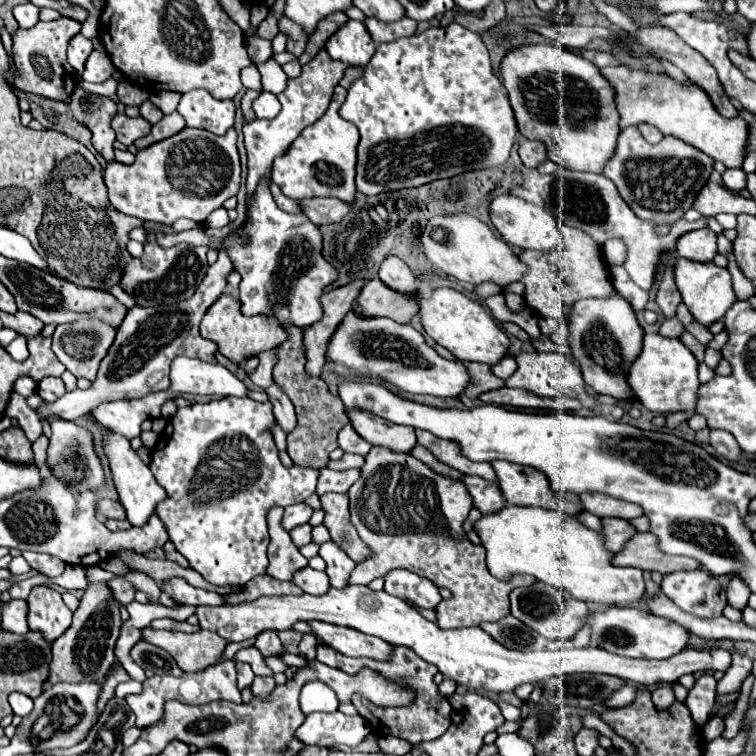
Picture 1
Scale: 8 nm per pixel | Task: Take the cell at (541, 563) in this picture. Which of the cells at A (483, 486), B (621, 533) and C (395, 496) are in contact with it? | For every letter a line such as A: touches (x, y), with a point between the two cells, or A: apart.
A: touches (495, 512)
B: touches (605, 544)
C: touches (488, 568)

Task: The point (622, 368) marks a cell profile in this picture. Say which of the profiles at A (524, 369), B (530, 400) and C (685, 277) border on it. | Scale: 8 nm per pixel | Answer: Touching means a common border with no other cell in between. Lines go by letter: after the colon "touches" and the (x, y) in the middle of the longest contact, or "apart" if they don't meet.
A: touches (582, 374)
B: apart
C: apart

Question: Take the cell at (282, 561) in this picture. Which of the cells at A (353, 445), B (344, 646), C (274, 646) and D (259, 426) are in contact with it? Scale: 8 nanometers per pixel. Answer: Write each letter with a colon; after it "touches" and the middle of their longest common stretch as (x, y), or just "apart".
A: apart
B: apart
C: apart
D: touches (269, 535)

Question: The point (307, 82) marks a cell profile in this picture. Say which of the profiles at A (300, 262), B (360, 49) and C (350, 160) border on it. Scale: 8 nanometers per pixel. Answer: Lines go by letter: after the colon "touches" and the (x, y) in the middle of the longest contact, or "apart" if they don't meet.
A: touches (257, 189)
B: touches (335, 59)
C: touches (300, 133)

